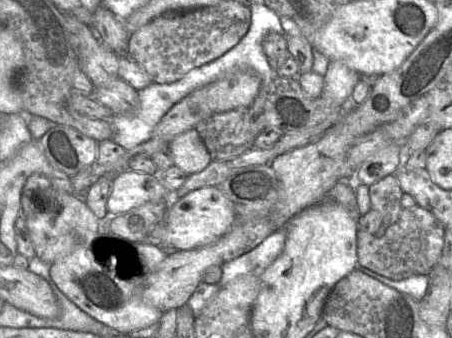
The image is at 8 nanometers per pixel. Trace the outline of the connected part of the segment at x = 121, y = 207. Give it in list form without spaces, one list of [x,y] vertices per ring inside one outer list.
[[[124,170],[112,181],[107,211],[113,215],[126,213],[145,202],[177,201],[176,191],[166,189],[154,174]]]

